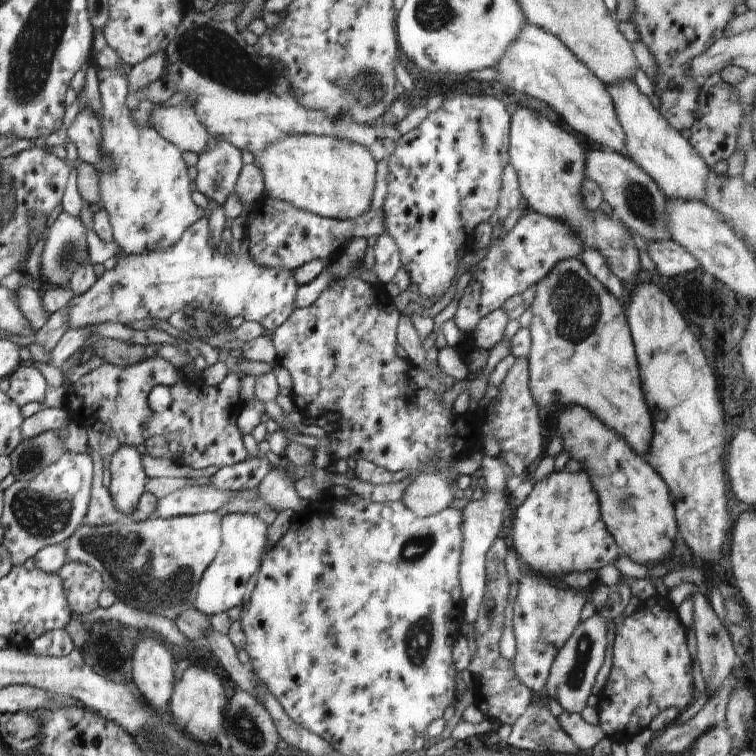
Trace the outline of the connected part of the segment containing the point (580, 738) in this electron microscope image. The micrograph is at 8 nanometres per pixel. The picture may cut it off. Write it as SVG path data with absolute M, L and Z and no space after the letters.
M563 711L557 719L561 729L568 734L579 750L593 749L605 737L604 731L599 724L590 725L586 723L580 713Z

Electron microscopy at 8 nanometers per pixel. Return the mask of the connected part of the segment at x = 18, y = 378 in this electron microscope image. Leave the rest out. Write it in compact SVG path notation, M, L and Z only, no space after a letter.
M31 363L19 364L9 376L10 387L6 394L16 402L24 405L27 402L44 401L44 393L48 388L40 371Z

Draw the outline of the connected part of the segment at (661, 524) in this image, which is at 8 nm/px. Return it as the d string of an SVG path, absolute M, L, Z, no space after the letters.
M578 405L568 407L557 416L558 432L562 437L563 451L568 452L570 458L582 464L582 470L591 479L592 488L599 498L601 519L612 538L618 545L619 554L624 553L632 562L655 566L659 560L664 560L674 546L678 534L674 507L667 484L663 478L622 438L614 429L609 429L593 413Z

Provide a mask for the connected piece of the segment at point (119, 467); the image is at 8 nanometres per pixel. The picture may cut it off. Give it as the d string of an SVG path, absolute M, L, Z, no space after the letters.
M121 445L111 458L111 481L107 489L112 495L115 507L124 515L136 510L148 482L141 456L136 447Z

